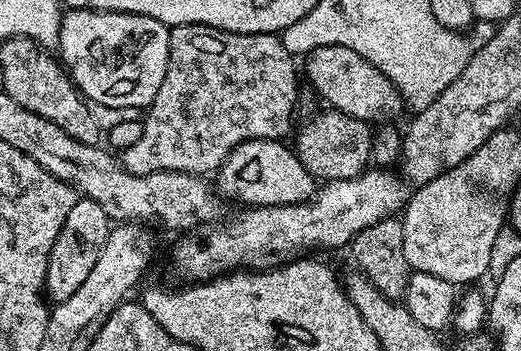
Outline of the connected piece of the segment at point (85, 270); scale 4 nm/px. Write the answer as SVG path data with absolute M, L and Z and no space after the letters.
M85 198L75 199L68 218L64 218L64 226L60 226L60 234L56 234L56 242L48 260L44 292L54 304L64 302L64 298L72 298L84 278L88 278L92 266L96 266L96 258L100 258L100 250L104 250L111 227L110 216L104 214L99 203Z

